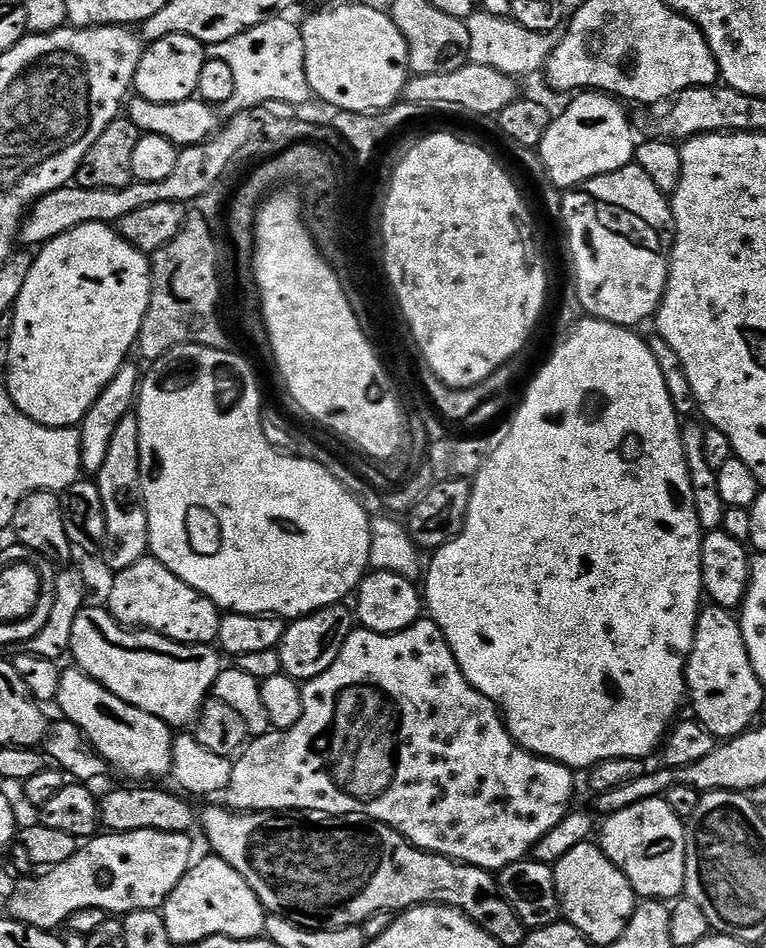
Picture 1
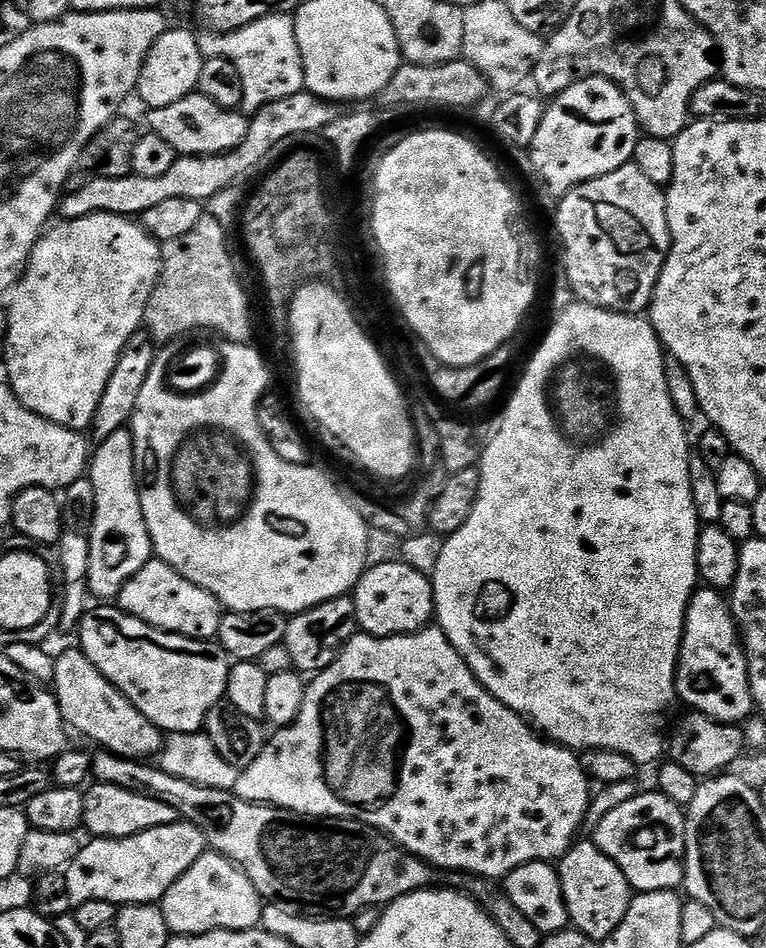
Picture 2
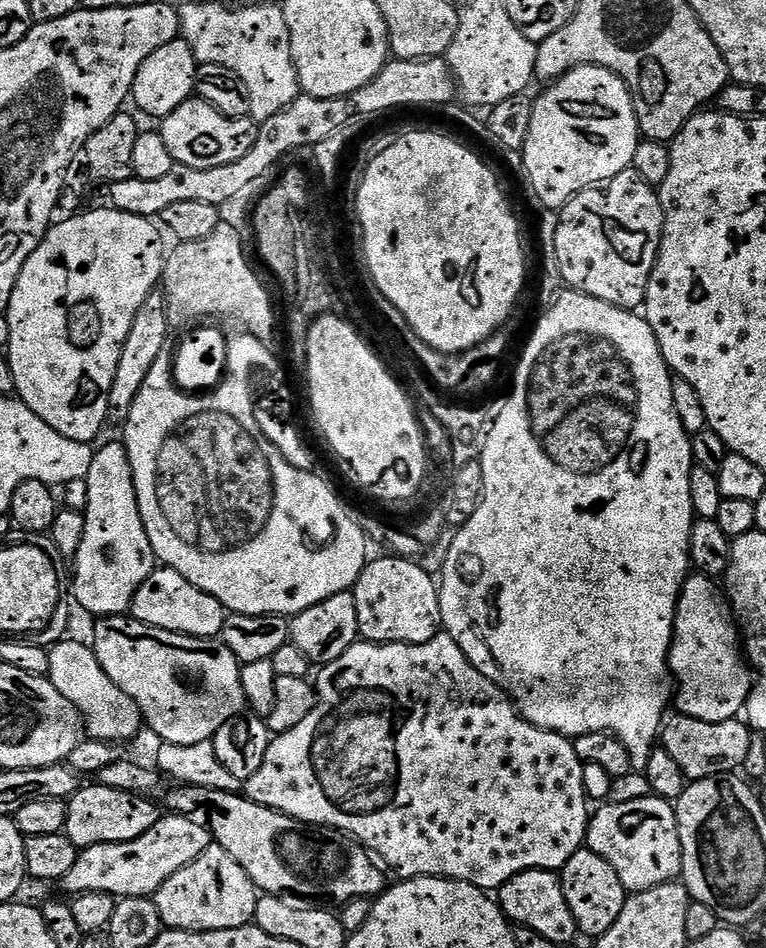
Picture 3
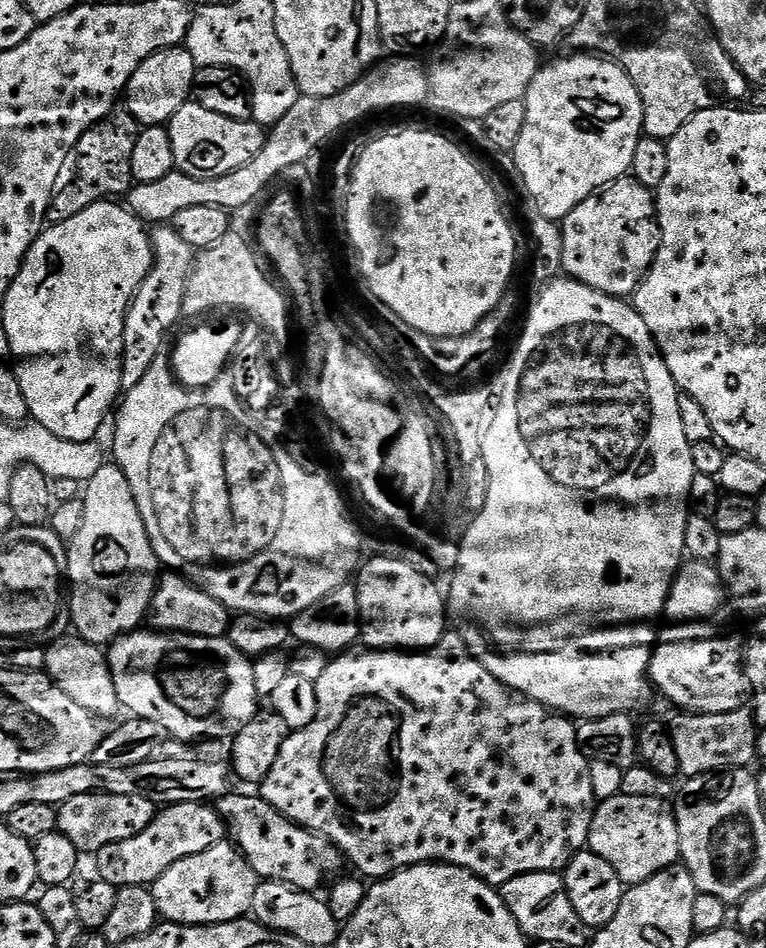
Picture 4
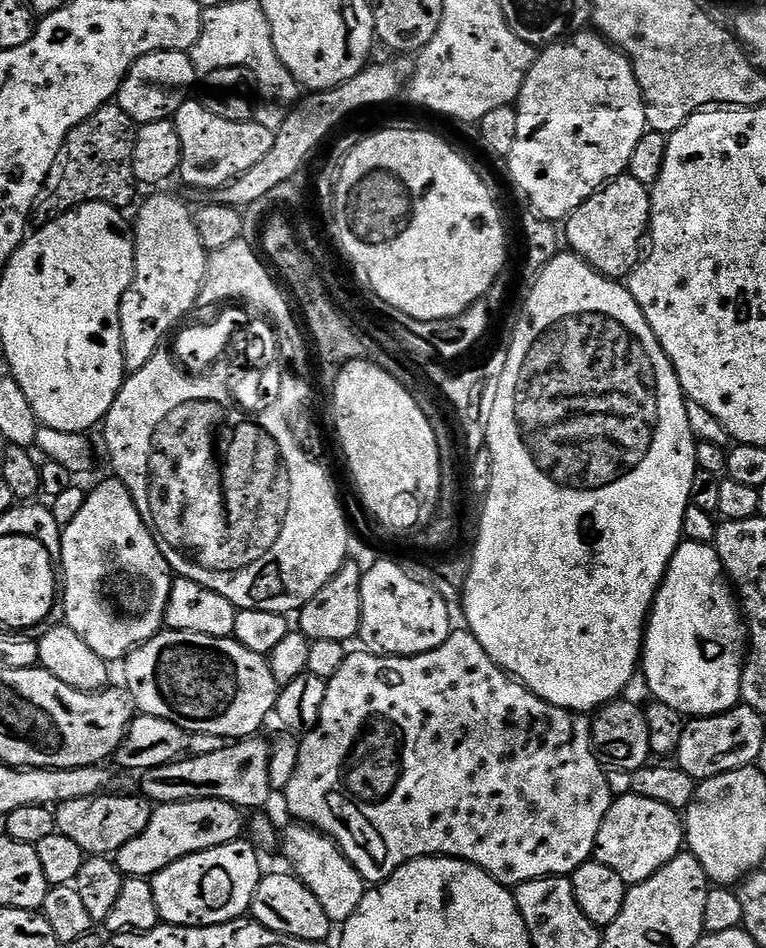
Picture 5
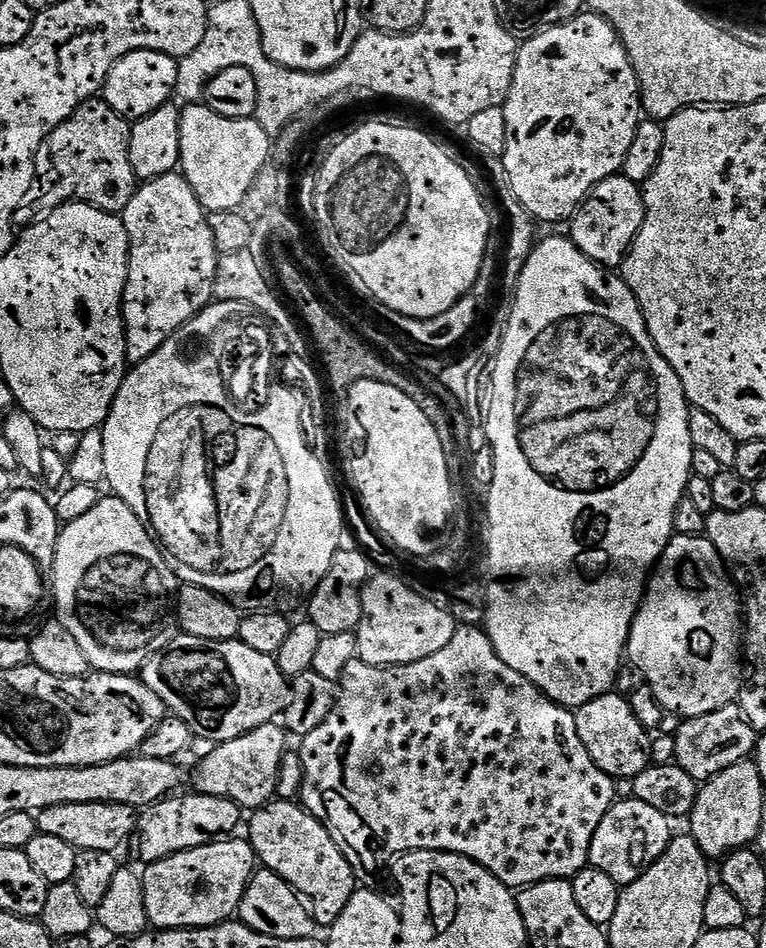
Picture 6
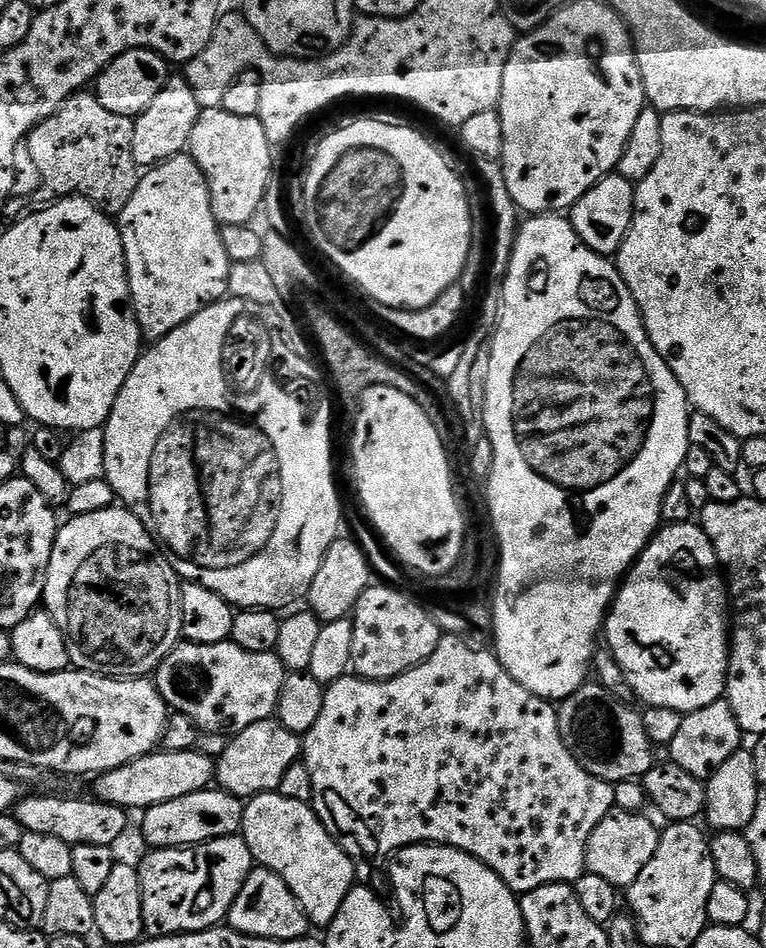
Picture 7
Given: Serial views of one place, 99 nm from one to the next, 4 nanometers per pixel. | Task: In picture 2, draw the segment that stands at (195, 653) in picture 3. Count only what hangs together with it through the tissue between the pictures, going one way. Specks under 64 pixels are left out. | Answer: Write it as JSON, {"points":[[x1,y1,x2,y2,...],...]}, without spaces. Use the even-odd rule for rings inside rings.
{"points":[[101,606,92,611,86,611,81,618,78,627,78,635,80,641,78,647,80,651,86,654,86,658,94,665,97,670,102,673,106,679,111,682,116,689,122,693,129,702,136,707,142,714,146,714,146,718,150,718,150,722,154,722,154,726,159,728,161,733,171,734,174,732,198,732,203,729,206,718,210,714,210,710,215,704,221,703,225,699,228,690,228,670,230,667,230,658,224,653,219,643,211,640,191,640,185,636,179,636,173,632,163,632,154,626,150,626,146,622,142,622,138,618,134,618,130,614,126,614,119,606]]}

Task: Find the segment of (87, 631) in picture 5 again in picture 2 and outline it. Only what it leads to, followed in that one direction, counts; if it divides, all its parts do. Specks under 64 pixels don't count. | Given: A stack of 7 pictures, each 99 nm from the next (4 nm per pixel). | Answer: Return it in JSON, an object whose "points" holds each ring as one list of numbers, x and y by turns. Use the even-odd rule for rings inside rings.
{"points":[[128,428,114,430,110,438,95,445,86,476,94,486,94,518,86,536,89,544,88,592,108,602,111,596,112,599,119,597,120,587,134,578,154,556,152,539,142,514,134,438]]}

